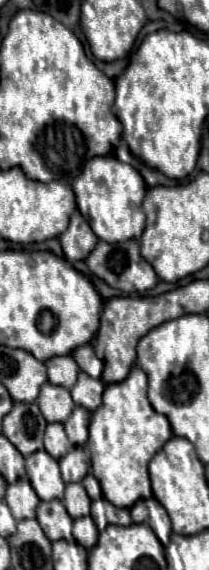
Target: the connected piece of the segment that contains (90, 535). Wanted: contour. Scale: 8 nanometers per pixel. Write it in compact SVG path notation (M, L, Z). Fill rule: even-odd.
M92 517L76 519L73 528L73 536L84 549L92 549L92 547L96 545L96 539L98 539L98 529L96 529Z

